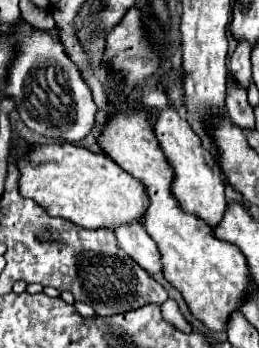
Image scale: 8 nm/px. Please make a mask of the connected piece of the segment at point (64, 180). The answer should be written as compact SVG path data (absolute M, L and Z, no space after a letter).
M72 143L28 145L26 151L16 157L16 165L20 171L18 189L22 197L34 199L48 215L68 219L84 229L114 229L128 221L140 221L148 207L148 195L132 175L106 155Z

